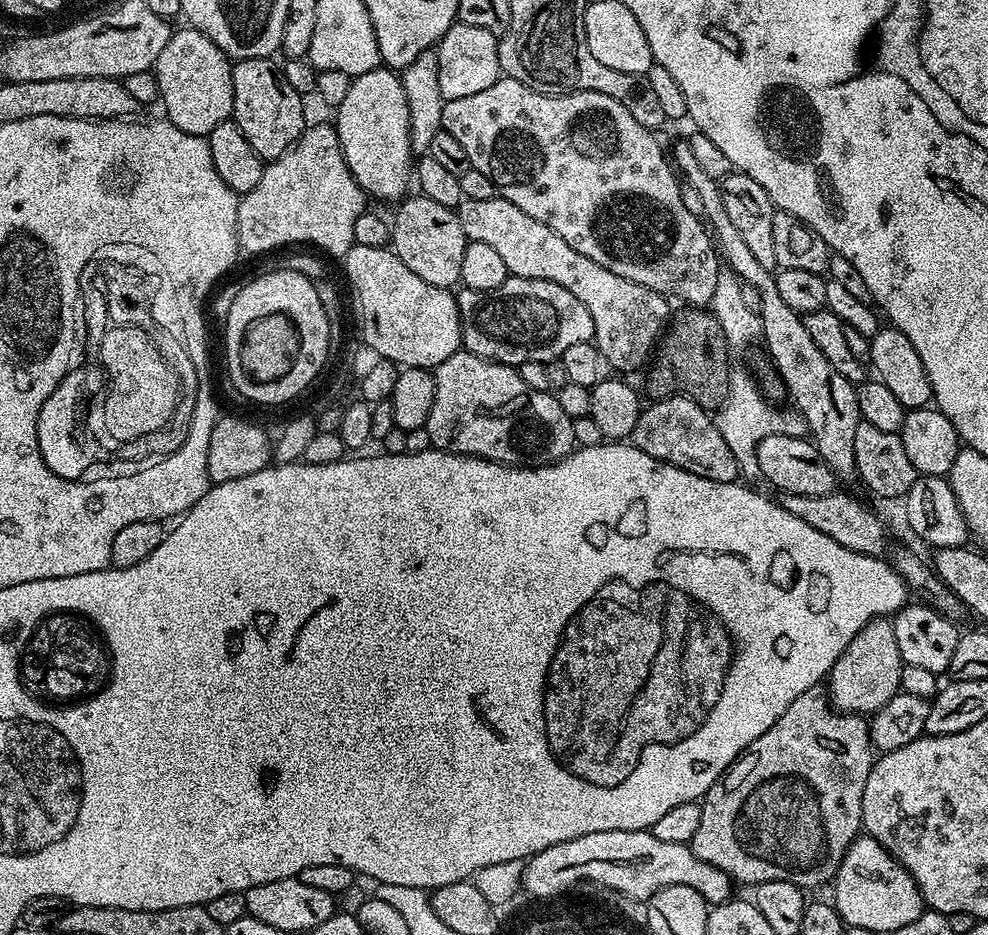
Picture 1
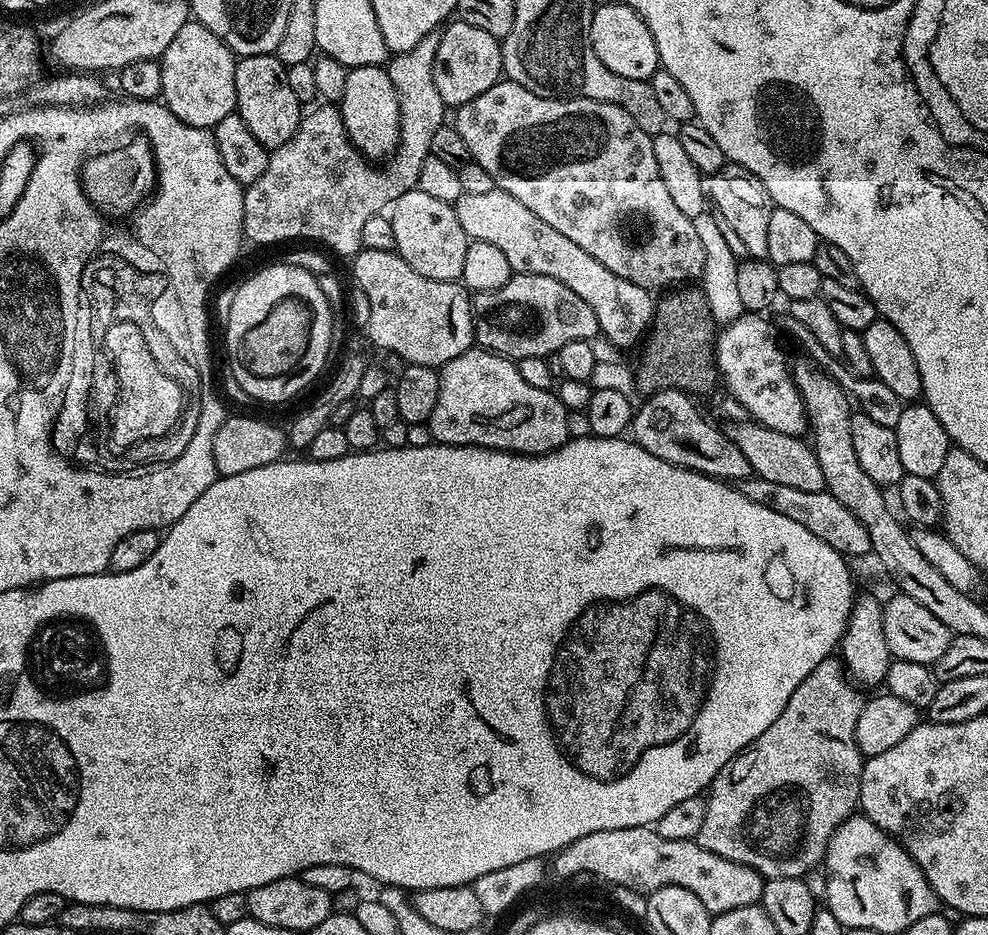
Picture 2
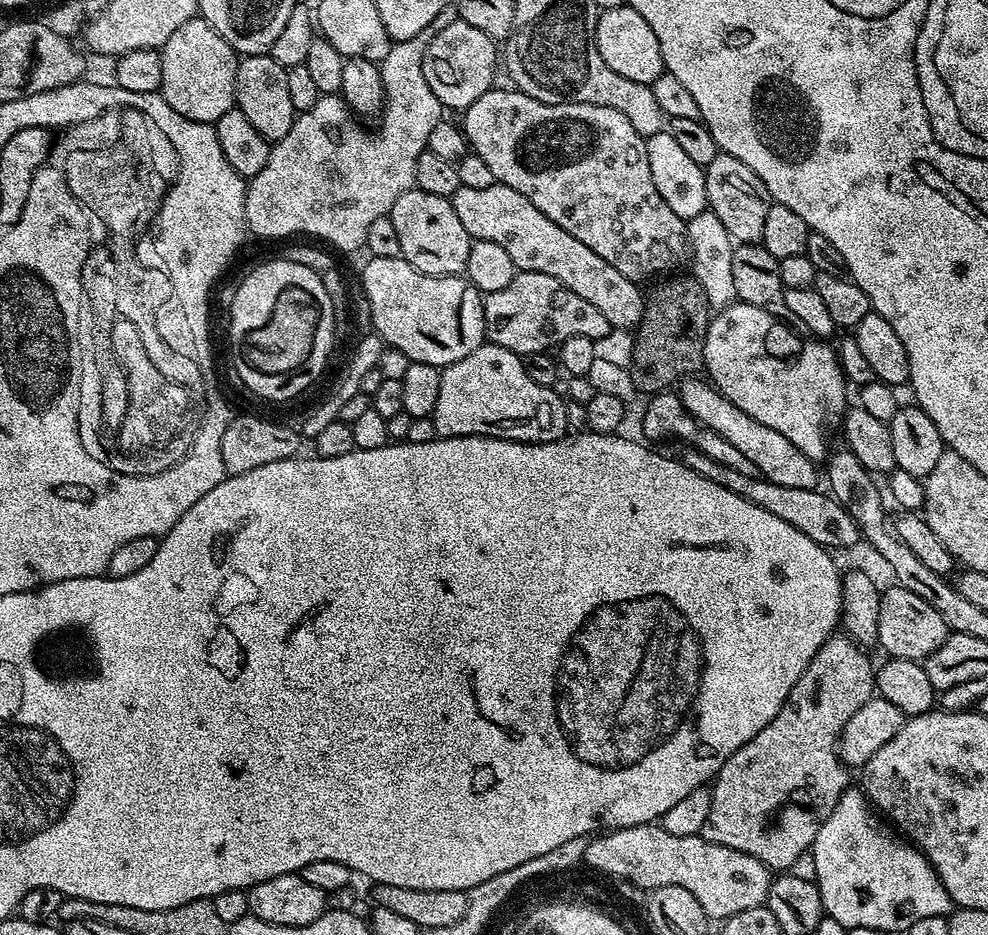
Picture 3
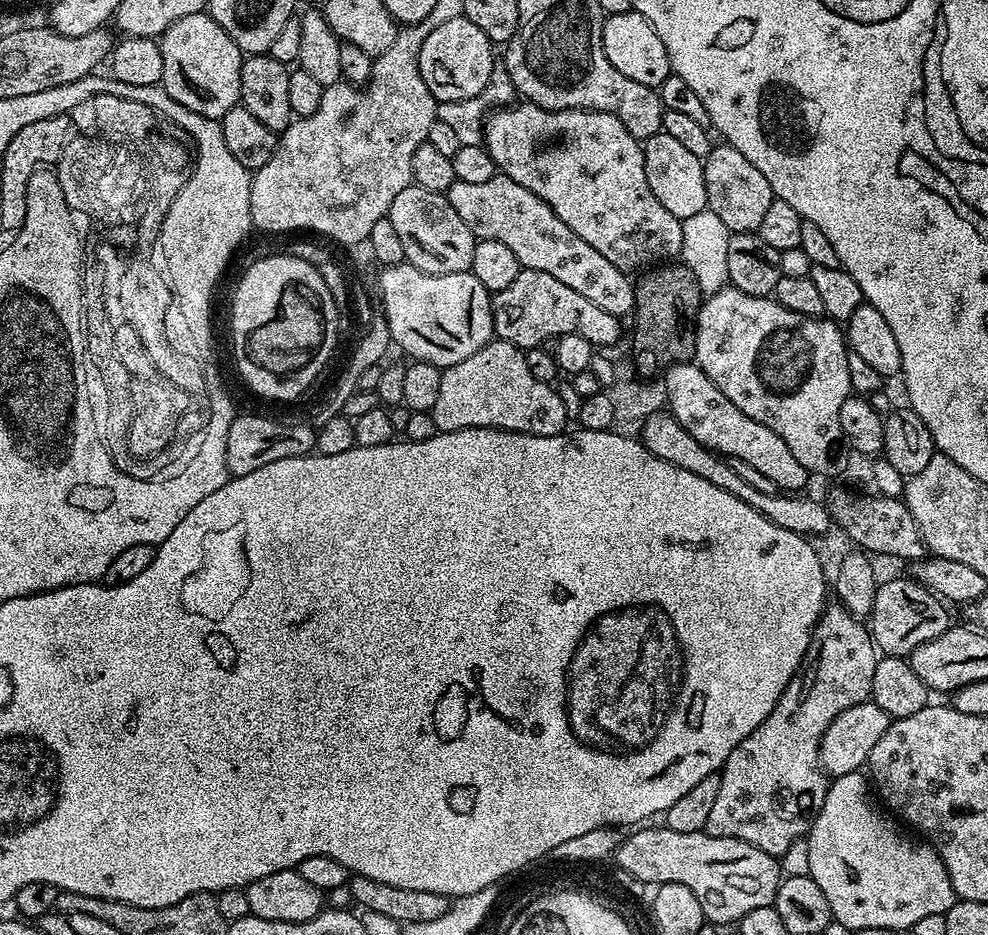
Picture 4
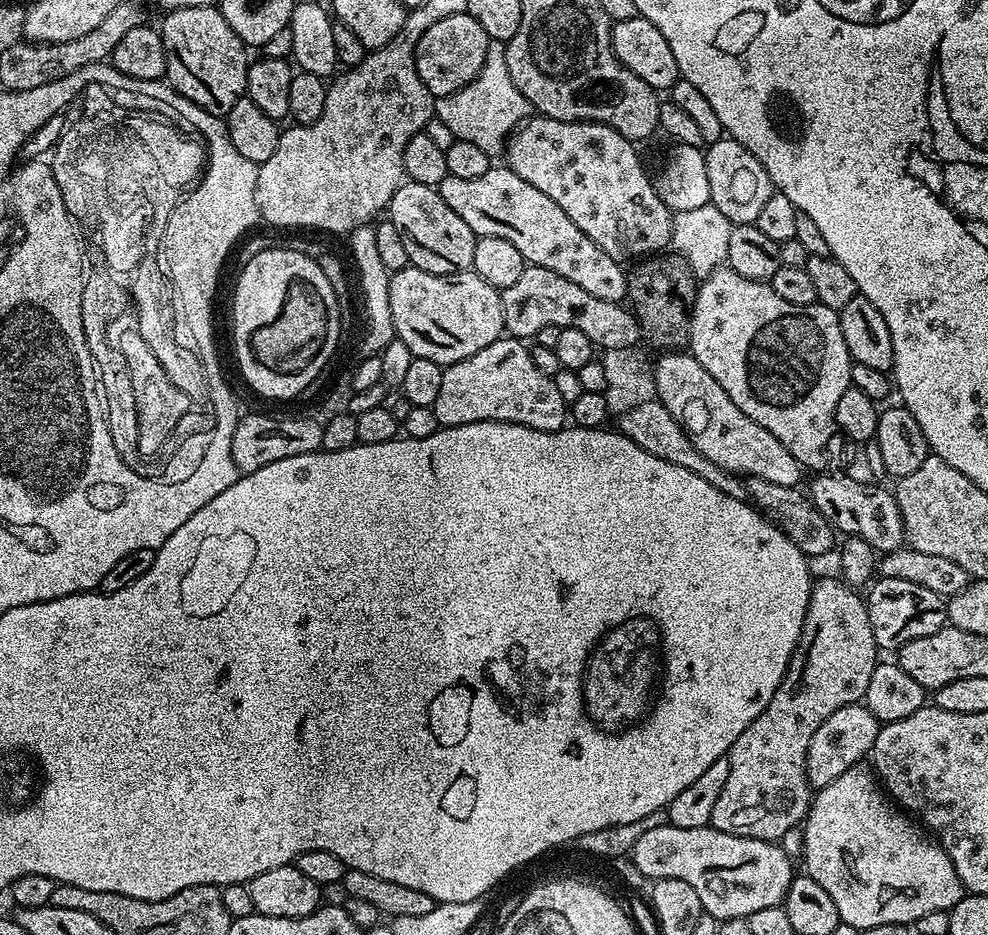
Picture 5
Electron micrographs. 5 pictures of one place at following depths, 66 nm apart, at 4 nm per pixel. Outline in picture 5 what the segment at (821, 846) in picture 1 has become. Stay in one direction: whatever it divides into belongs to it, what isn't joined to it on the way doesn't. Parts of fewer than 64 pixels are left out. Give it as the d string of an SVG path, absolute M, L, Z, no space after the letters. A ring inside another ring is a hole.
M833 576L825 580L817 579L813 583L800 641L778 690L774 690L774 698L770 698L770 706L766 706L766 710L762 710L762 714L758 714L758 718L754 718L754 722L750 722L750 726L738 734L738 742L734 742L728 751L726 759L730 775L726 777L726 786L714 806L711 823L711 827L726 834L780 842L791 828L799 829L812 807L814 795L806 774L806 750L810 750L810 738L814 738L814 730L818 730L818 726L822 726L822 722L826 722L834 710L842 710L842 706L858 704L864 699L870 676L878 663L878 649L874 630L870 630L868 605L857 589Z

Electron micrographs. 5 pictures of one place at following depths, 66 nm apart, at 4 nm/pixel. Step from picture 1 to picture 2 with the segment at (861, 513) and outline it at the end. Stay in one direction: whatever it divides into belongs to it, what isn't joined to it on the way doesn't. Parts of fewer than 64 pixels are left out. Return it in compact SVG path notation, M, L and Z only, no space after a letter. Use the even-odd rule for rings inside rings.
M759 478L741 479L738 487L742 494L746 494L746 498L750 498L750 502L758 502L758 506L770 506L770 510L775 510L777 514L786 514L786 518L806 526L810 534L822 538L826 546L834 546L834 550L838 550L838 554L845 558L866 555L872 551L870 534L866 532L866 526L846 506L842 506L842 502L834 498L834 494L826 490L798 490L794 486L782 486L782 482L770 482Z

